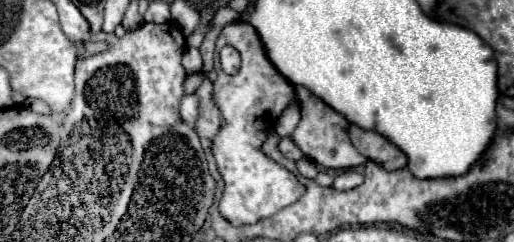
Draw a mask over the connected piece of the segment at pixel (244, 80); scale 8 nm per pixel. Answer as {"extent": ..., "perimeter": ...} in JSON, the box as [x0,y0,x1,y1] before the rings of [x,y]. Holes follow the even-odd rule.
{"extent":[213,22,305,226],"perimeter":[[[235,22],[233,26],[225,26],[225,30],[221,30],[215,48],[215,72],[219,78],[213,84],[213,94],[225,118],[225,126],[213,142],[213,156],[225,180],[225,192],[219,210],[235,226],[253,224],[297,202],[297,198],[301,198],[305,192],[305,188],[289,170],[261,154],[261,142],[265,140],[267,128],[273,128],[281,112],[295,102],[295,92],[289,80],[283,78],[269,62],[257,30],[247,22]],[[227,44],[237,48],[243,60],[241,70],[235,76],[225,74],[219,64],[219,52]]]}

